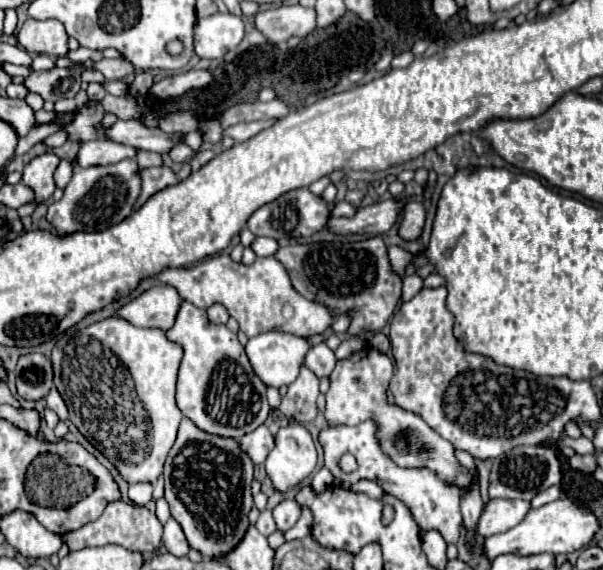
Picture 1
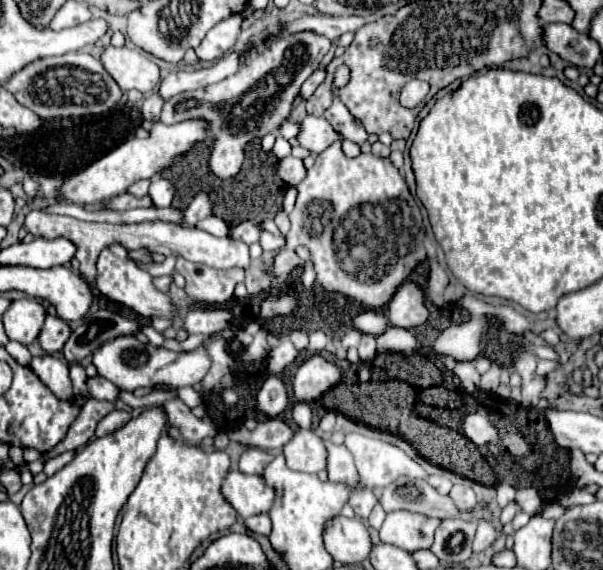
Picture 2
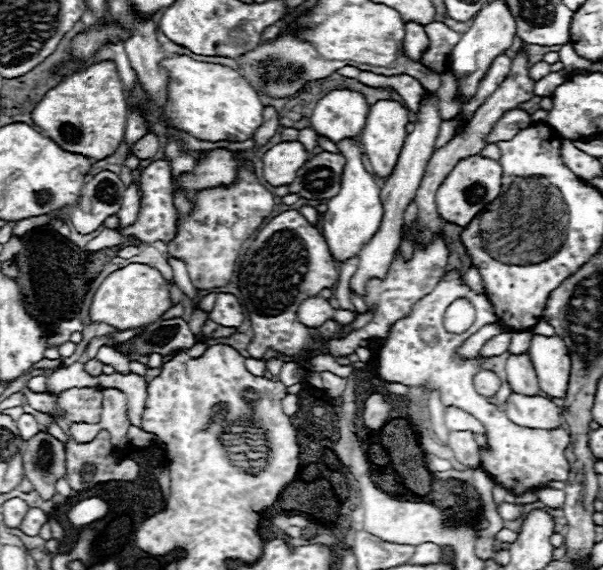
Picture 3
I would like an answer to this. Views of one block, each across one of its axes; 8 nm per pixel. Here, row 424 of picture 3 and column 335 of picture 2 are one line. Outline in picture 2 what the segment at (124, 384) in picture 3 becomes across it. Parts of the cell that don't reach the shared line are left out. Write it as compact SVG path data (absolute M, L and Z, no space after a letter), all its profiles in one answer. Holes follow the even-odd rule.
M306 116L300 122L300 132L298 132L298 142L312 154L324 152L332 142L336 142L340 136L334 132L330 122L326 118L318 116Z

